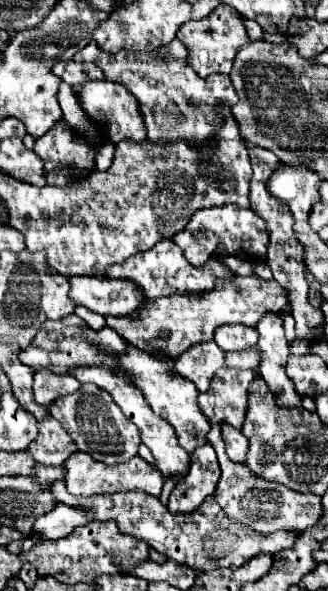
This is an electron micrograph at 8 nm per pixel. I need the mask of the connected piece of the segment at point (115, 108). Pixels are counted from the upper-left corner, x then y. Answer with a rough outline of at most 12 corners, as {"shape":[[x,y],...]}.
{"shape":[[85,82],[89,120],[113,144],[147,140],[139,102],[123,84]]}

